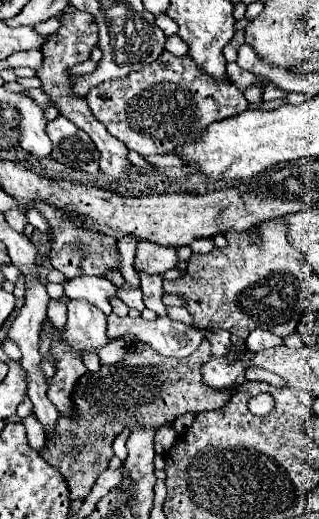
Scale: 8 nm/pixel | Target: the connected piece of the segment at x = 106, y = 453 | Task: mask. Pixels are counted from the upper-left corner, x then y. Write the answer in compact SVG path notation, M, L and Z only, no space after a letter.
M206 339L200 343L200 347L192 355L188 355L184 359L162 357L146 343L132 343L132 345L126 345L126 355L122 361L118 361L114 365L100 365L100 369L96 373L86 373L82 379L78 379L78 387L74 387L74 395L72 395L74 415L58 417L54 435L46 435L46 445L40 451L40 455L52 467L58 467L58 471L64 475L64 479L70 487L70 499L84 499L90 493L94 481L108 467L108 461L114 455L114 451L112 451L114 437L120 435L124 431L124 427L158 429L166 423L174 423L184 413L198 415L204 411L214 411L214 409L220 409L222 405L226 405L226 401L230 401L234 391L210 391L210 387L206 387L202 383L200 371L202 371L202 363L206 363L206 359L210 359L210 343Z

